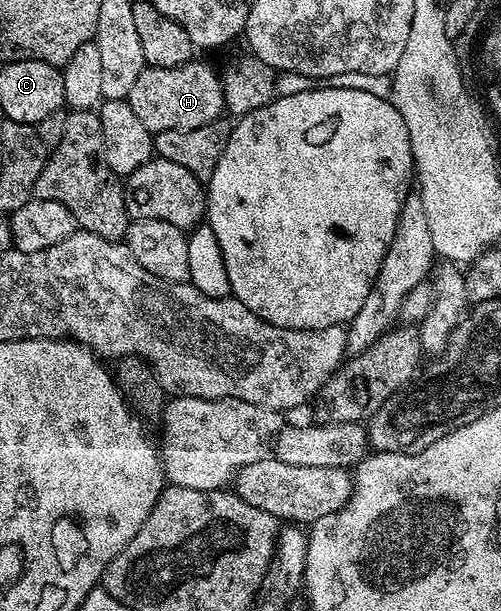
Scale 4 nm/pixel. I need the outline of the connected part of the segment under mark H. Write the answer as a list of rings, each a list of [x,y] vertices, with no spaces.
[[[200,59],[179,67],[147,67],[135,79],[127,98],[131,111],[151,134],[172,129],[194,129],[218,120],[226,112],[222,78]]]

